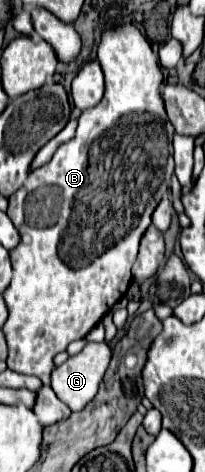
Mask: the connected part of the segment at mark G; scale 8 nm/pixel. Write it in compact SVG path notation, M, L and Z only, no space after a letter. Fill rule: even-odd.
M86 342L86 346L76 354L76 356L70 356L62 366L54 368L52 374L50 374L50 386L52 390L56 392L56 396L74 412L82 410L98 392L98 386L102 382L102 376L108 368L108 362L110 362L110 346L106 342Z

